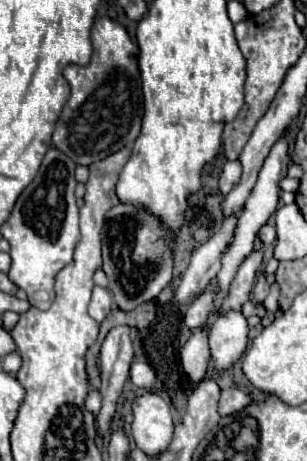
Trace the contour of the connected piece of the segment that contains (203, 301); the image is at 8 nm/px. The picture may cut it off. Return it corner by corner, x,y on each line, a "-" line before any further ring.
204,291
202,295
198,295
186,309
184,313
184,323
190,329
198,329
202,323
208,321
210,311
212,311
212,299
214,299
214,291

